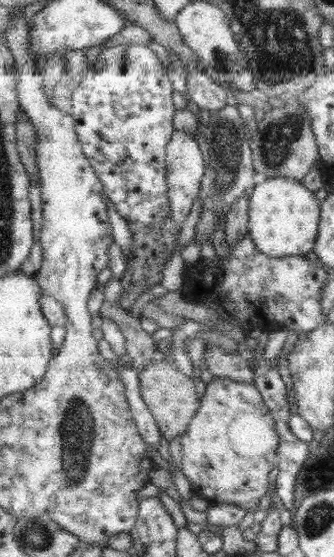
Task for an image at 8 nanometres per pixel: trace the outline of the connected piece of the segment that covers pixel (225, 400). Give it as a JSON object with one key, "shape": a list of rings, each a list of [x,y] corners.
{"shape":[[[214,377],[206,385],[200,402],[199,411],[187,431],[169,441],[172,461],[191,480],[195,495],[203,496],[213,504],[235,504],[253,513],[261,499],[267,495],[269,475],[279,463],[277,455],[280,437],[277,422],[255,384]]]}

